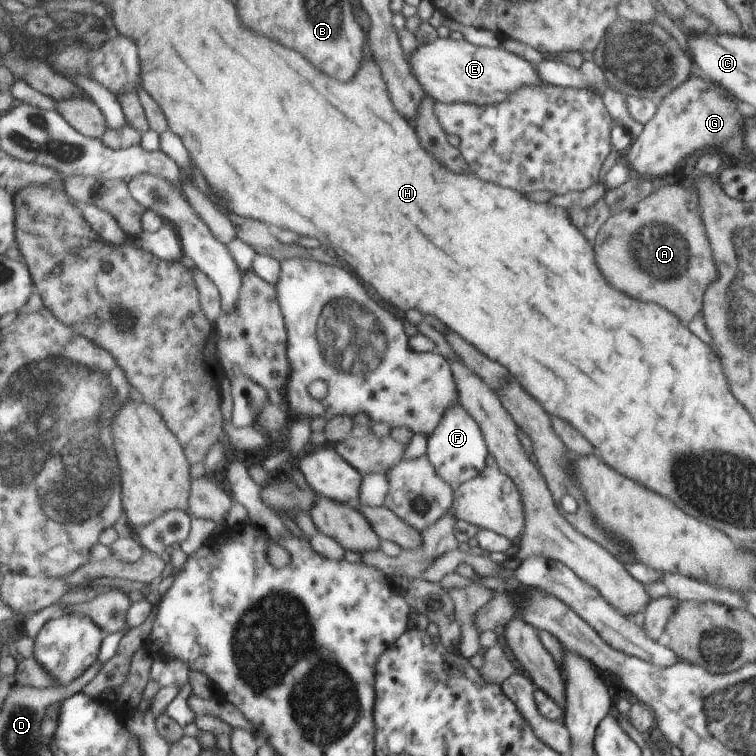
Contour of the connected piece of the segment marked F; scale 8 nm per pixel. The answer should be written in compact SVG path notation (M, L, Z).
M455 404L454 407L448 409L438 424L435 427L433 434L426 437L426 455L435 467L435 472L438 473L451 488L456 488L459 484L466 483L485 466L485 444L479 432L479 424L477 421L462 407L460 404Z

